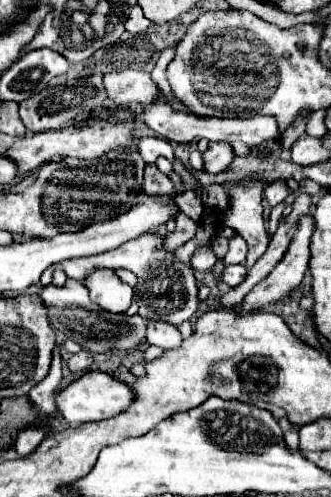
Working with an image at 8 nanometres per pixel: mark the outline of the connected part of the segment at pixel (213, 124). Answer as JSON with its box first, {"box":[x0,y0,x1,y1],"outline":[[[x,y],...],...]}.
{"box":[142,103,278,147],"outline":[[[154,103],[154,105],[144,105],[142,107],[142,121],[156,131],[160,137],[174,141],[174,143],[192,143],[194,139],[208,139],[208,141],[236,141],[240,139],[248,147],[260,147],[262,143],[270,143],[278,139],[278,125],[274,117],[266,115],[254,115],[250,119],[218,119],[218,117],[200,117],[190,111],[176,113],[170,109],[170,105]]]}

